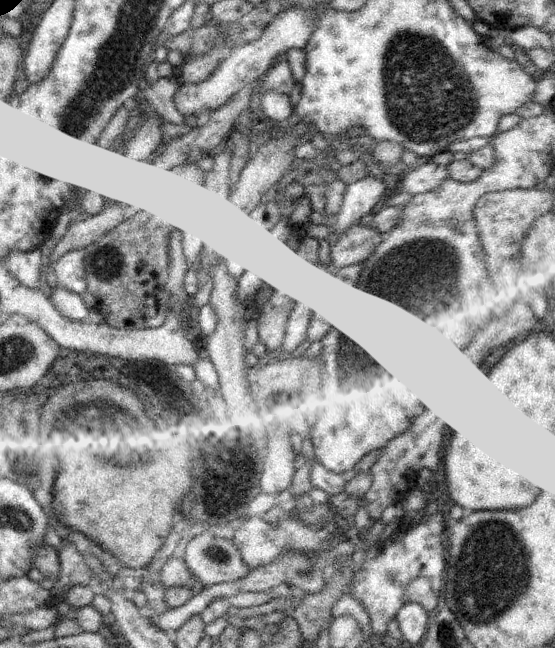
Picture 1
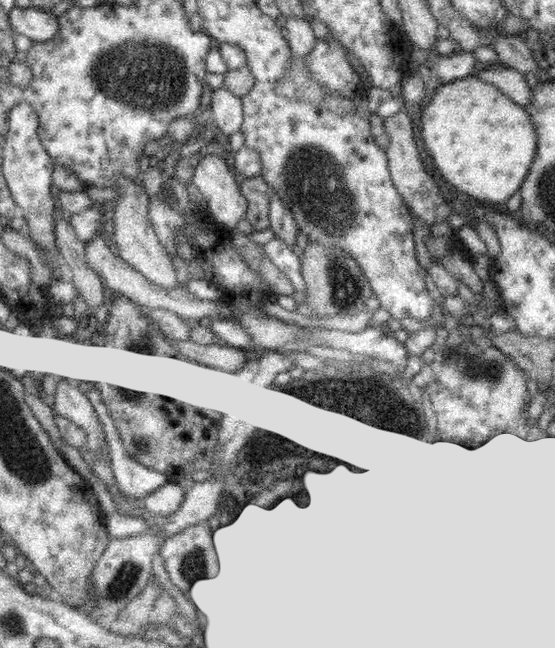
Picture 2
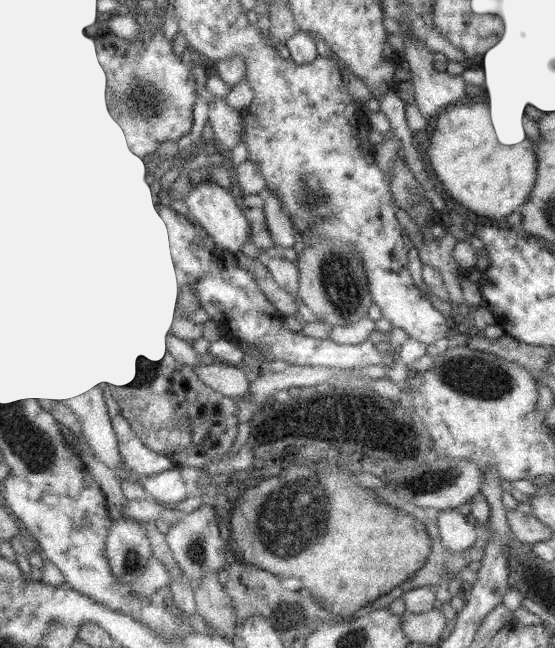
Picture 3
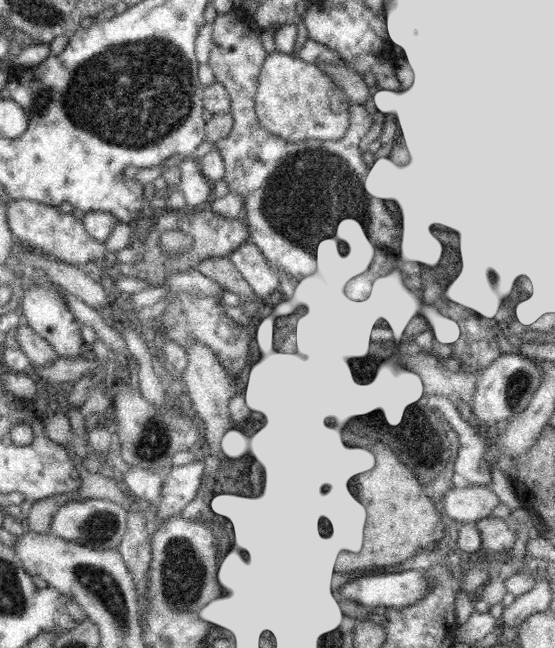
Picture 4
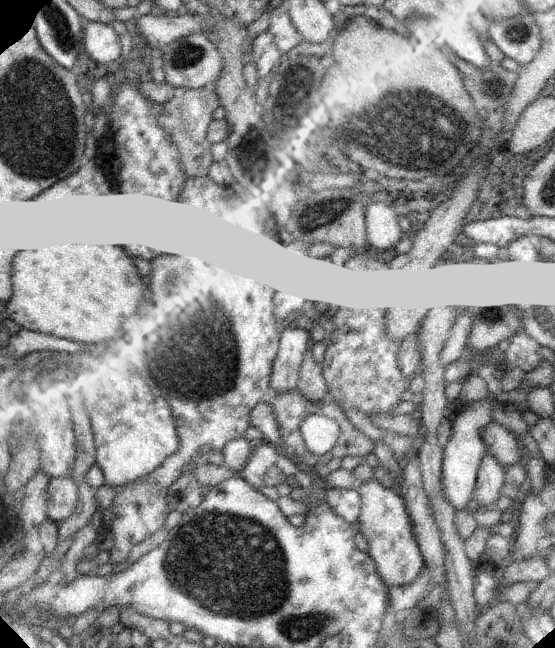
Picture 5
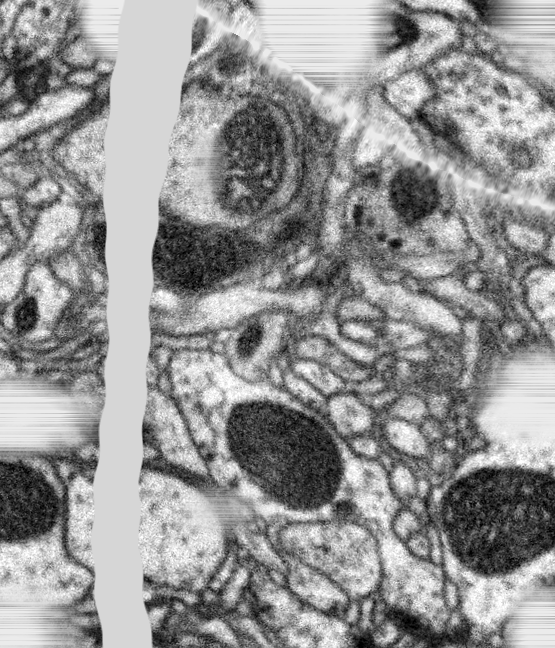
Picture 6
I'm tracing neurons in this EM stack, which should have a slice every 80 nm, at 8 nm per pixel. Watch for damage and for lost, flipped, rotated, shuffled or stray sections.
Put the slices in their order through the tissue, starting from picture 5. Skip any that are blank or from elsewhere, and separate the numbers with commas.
5, 4, 6, 1, 2, 3

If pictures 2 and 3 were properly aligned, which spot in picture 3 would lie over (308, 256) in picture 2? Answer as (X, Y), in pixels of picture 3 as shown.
(304, 273)

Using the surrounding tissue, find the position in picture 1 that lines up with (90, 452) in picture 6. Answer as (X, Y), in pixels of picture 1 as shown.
(428, 491)

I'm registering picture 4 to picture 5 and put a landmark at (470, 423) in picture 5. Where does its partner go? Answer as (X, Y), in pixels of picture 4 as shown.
(78, 361)

